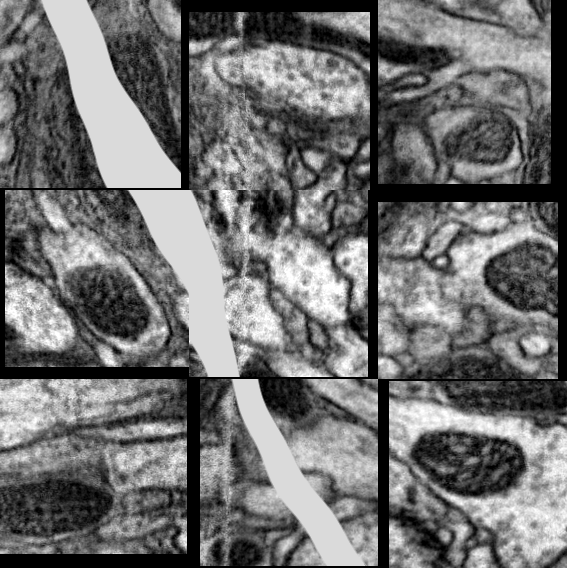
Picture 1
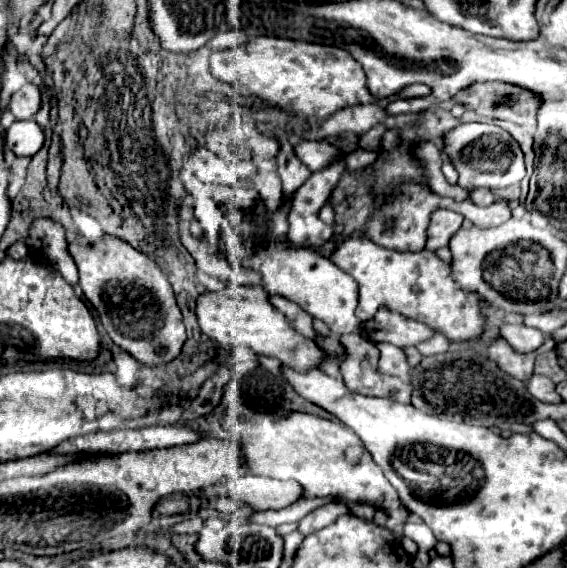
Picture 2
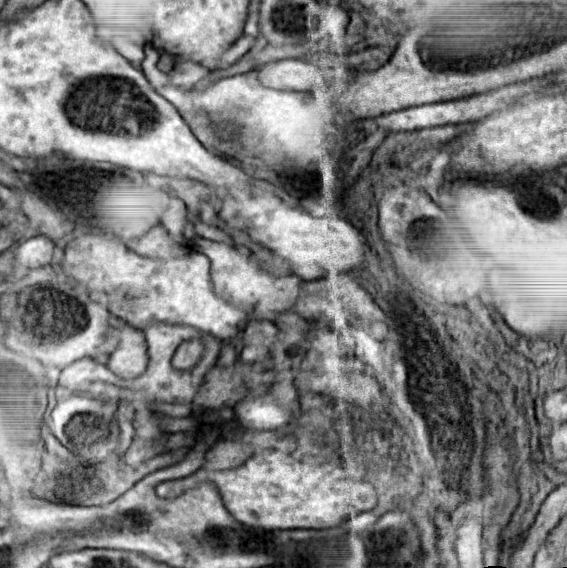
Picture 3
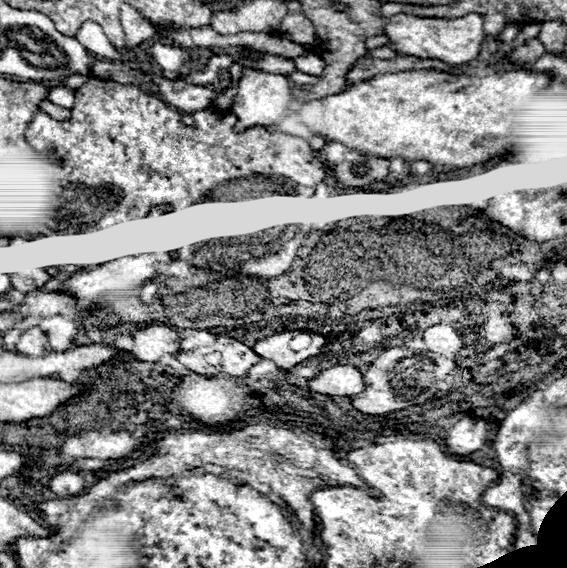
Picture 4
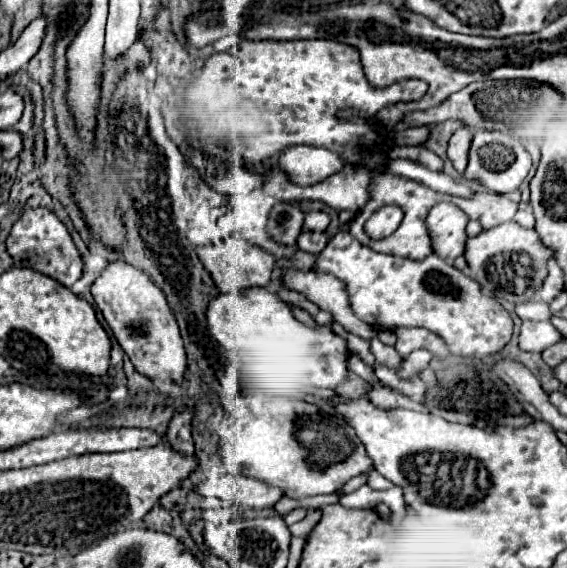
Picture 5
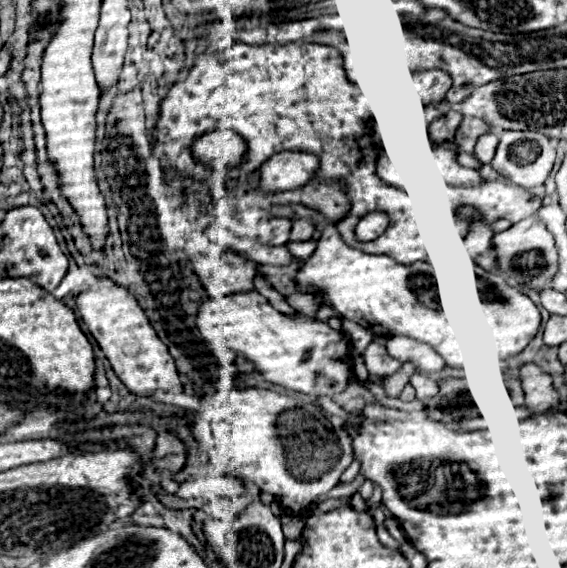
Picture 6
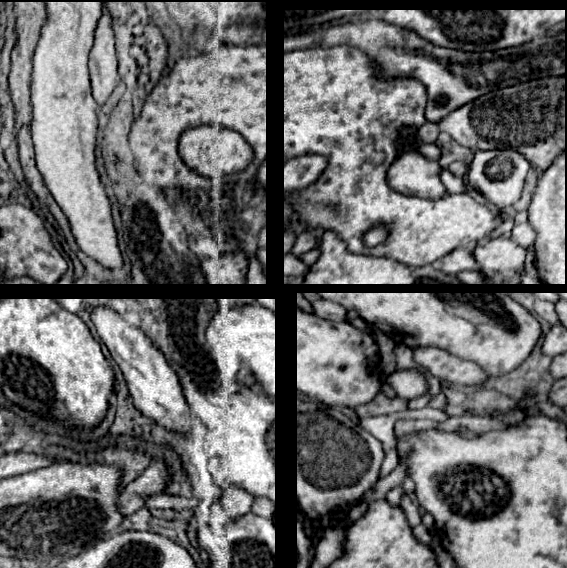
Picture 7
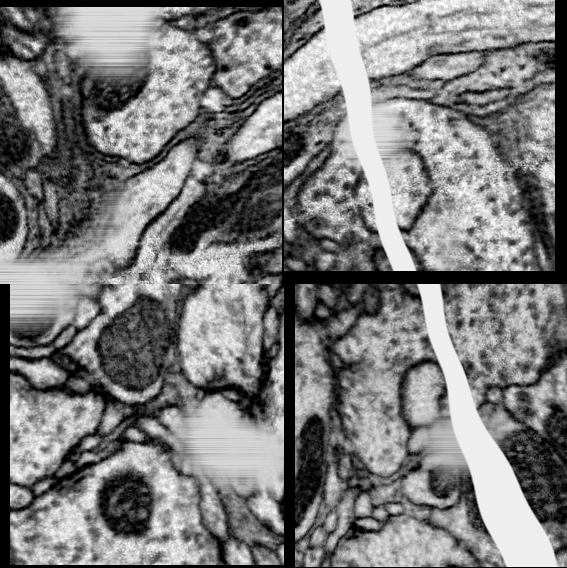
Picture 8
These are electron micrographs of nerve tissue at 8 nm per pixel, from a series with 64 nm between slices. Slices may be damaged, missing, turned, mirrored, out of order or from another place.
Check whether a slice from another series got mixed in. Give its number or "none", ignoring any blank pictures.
4

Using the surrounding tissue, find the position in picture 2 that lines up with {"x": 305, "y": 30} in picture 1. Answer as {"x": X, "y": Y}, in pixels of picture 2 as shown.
{"x": 303, "y": 24}

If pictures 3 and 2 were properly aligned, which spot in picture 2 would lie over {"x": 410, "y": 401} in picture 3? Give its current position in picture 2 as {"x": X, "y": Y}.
{"x": 167, "y": 157}

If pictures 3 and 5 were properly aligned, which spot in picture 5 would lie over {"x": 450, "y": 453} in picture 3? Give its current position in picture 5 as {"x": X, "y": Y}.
{"x": 132, "y": 102}

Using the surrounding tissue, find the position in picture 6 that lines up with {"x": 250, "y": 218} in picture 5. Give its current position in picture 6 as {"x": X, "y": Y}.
{"x": 233, "y": 223}

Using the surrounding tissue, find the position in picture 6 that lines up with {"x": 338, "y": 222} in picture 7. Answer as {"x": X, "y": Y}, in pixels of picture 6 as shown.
{"x": 331, "y": 215}

